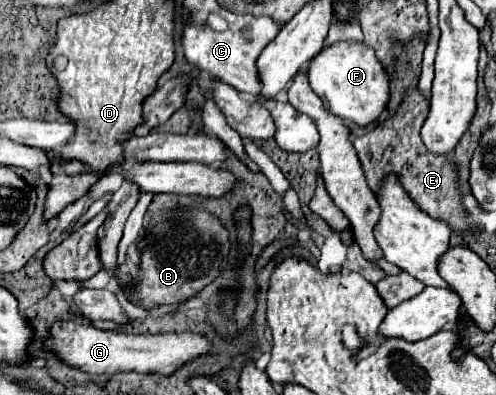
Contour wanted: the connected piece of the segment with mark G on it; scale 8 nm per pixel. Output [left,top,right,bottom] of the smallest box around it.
[45,321,209,373]

